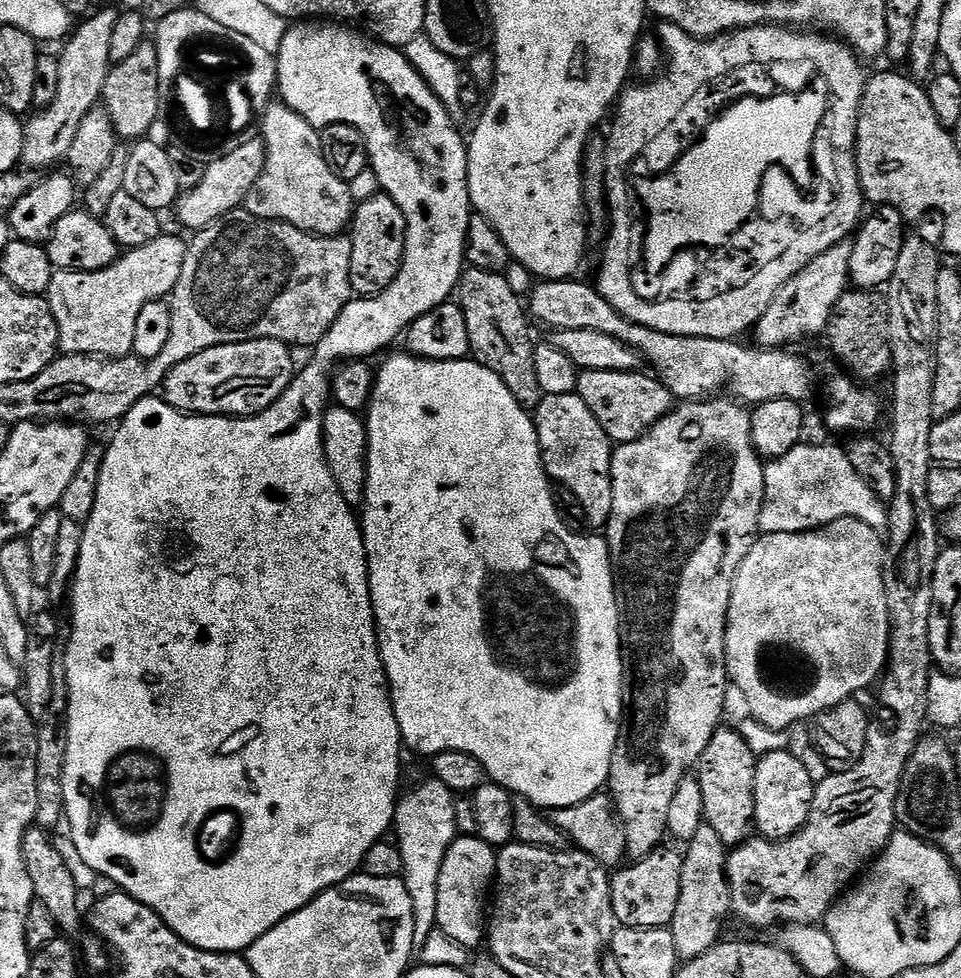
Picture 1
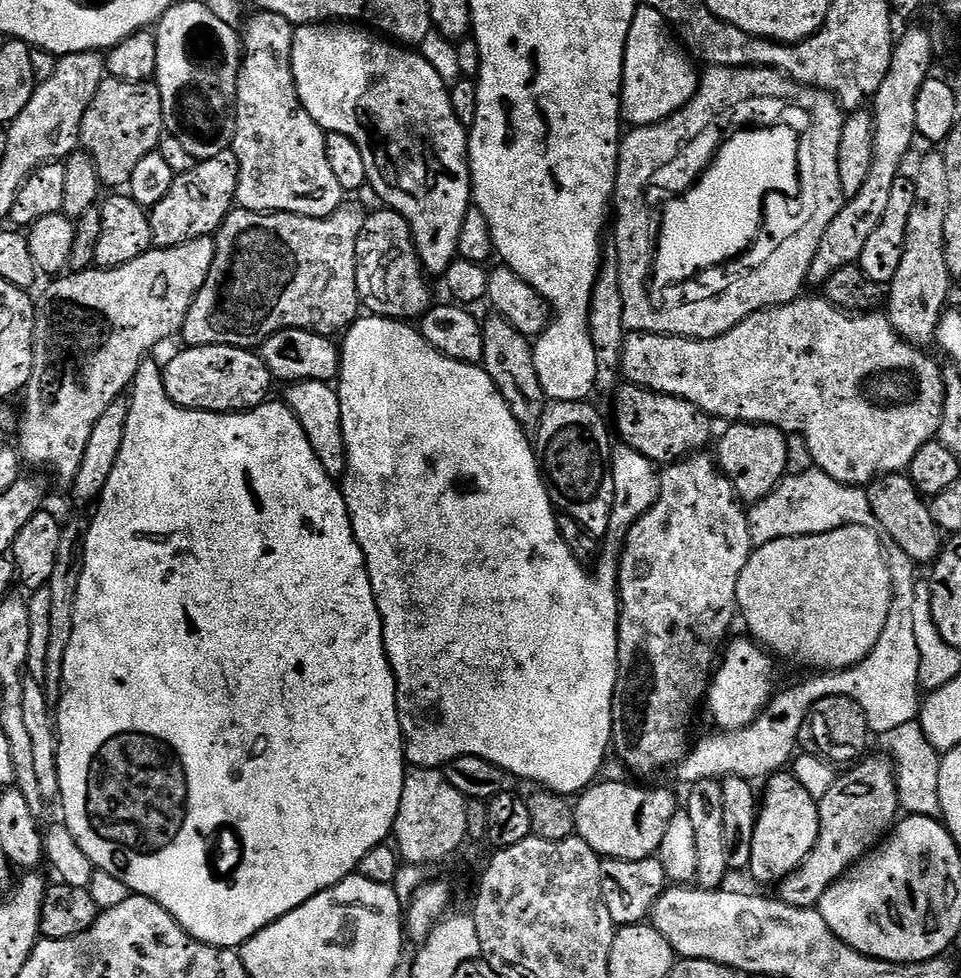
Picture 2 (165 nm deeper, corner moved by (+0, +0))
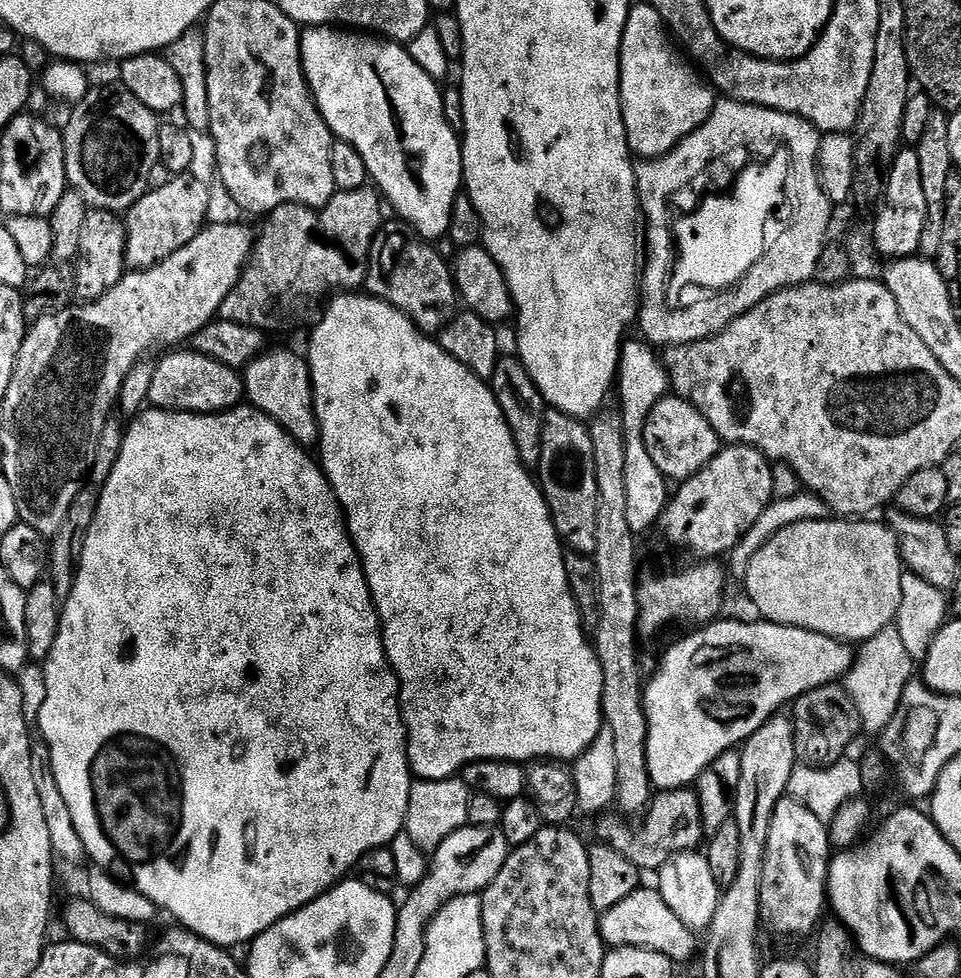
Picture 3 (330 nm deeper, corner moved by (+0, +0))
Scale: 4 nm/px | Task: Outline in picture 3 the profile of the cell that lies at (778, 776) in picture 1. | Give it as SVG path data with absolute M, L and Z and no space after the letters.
M785 794L782 799L780 799L780 807L776 809L776 815L774 817L774 823L770 829L770 837L772 836L772 841L768 844L768 860L766 856L766 867L764 870L764 877L762 878L762 898L764 899L762 905L762 916L768 924L776 932L785 932L788 936L800 936L803 932L808 932L817 927L825 919L826 909L829 907L830 901L828 898L828 865L832 862L832 857L834 855L834 845L830 839L830 828L826 823L825 817L821 816L820 813L816 812L812 805L801 799L800 796L795 794Z

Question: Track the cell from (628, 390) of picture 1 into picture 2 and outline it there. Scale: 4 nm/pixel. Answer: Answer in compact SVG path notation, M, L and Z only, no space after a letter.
M625 383L614 392L616 398L616 428L619 439L656 466L677 463L699 453L712 436L712 424L707 412L677 396L651 392L636 384Z

